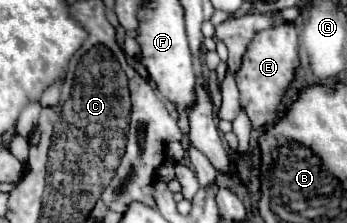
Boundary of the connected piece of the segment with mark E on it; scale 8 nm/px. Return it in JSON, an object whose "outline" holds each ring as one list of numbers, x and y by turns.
{"outline":[[284,24,280,28,268,28,266,32,258,32,236,76,236,84,240,90,240,104,248,112,254,128,272,124,276,120,278,102,294,78,296,62,298,62,298,36,294,24]]}

